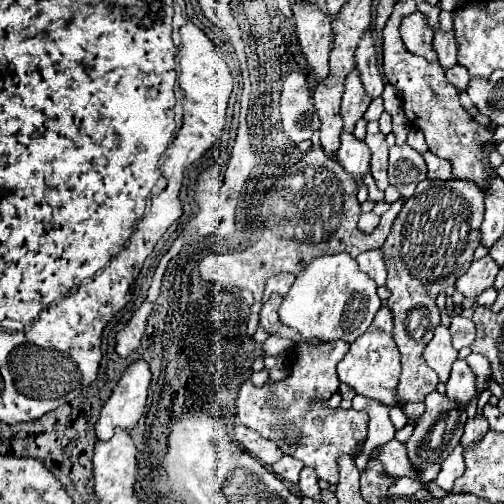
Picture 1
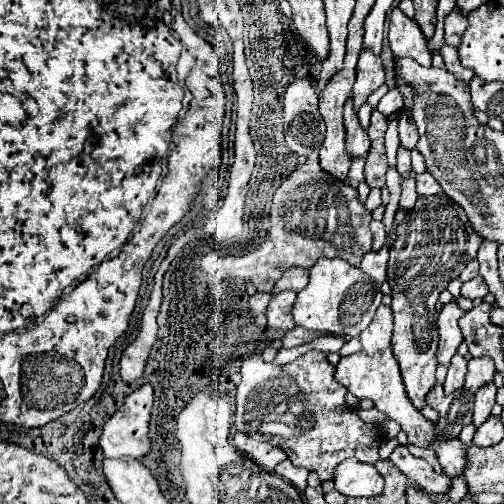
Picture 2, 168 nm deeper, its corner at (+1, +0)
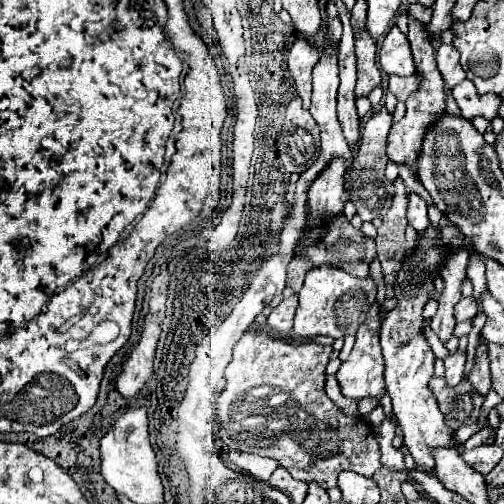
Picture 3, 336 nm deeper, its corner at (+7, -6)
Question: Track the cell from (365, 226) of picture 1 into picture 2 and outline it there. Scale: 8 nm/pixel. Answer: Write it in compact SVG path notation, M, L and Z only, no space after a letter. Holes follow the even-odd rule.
M371 220L371 232L373 232L373 250L379 250L383 244L385 244L385 228L383 228L383 222L377 222L377 220Z

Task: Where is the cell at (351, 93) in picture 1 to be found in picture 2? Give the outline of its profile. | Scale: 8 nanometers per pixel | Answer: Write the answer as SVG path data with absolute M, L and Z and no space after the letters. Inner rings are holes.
M363 50L357 62L357 80L353 86L355 110L359 110L367 102L369 94L373 94L373 90L377 90L383 82L385 82L385 72L381 58L369 50Z

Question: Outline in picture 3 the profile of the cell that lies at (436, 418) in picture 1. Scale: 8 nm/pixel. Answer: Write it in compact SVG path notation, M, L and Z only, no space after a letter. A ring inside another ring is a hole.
M433 376L429 382L439 408L445 416L445 422L451 430L461 428L463 424L473 424L479 420L481 406L483 406L483 396L473 390L471 382L463 378L457 386L447 386L445 378Z

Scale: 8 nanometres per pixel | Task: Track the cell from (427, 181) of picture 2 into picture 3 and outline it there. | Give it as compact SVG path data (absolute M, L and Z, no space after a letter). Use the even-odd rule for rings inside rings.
M411 194L409 196L409 208L407 208L407 220L409 226L421 236L427 232L427 228L431 226L429 216L427 216L427 204L423 202L423 198L419 194Z

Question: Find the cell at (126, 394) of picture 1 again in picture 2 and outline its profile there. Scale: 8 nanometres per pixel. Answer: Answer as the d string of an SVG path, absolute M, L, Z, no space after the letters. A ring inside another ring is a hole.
M145 382L137 390L133 390L129 396L125 396L123 406L105 422L103 434L99 438L99 446L103 448L103 454L107 458L121 458L121 456L133 456L141 458L149 452L149 414L153 406L153 386Z

